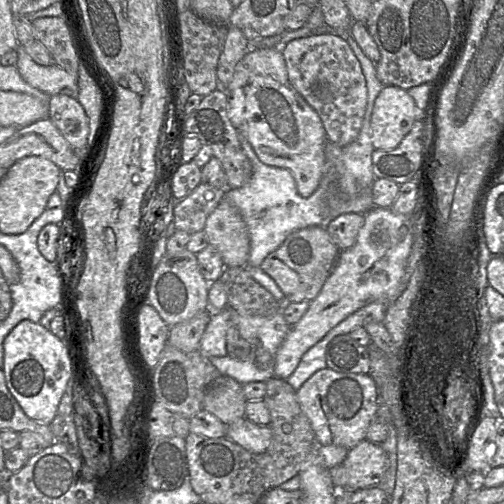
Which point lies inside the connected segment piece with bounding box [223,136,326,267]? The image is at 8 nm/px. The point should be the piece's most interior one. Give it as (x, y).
(269, 203)

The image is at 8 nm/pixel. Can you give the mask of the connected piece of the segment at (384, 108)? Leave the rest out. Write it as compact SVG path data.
M384 86L375 100L370 120L374 149L395 149L418 119L421 112L406 90Z

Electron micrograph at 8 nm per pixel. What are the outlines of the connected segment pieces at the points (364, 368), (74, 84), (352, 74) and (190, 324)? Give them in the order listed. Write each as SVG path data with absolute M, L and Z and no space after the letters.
M349 334L335 337L326 351L327 367L340 373L369 374L367 347L358 344Z
M18 46L16 50L18 53L16 67L29 85L50 96L60 93L64 88L78 92L78 74L71 74L56 64L50 66L37 64L25 52L23 46Z
M314 33L281 47L289 83L316 111L327 140L343 148L360 133L368 90L361 65L349 43L336 33Z
M209 309L169 327L168 344L183 352L200 350L201 337L210 321Z

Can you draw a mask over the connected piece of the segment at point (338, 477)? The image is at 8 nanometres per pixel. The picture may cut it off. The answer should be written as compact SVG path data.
M363 440L348 450L341 465L331 471L338 491L355 491L378 486L389 467L388 457L381 445Z

